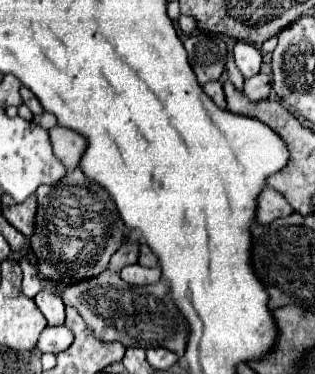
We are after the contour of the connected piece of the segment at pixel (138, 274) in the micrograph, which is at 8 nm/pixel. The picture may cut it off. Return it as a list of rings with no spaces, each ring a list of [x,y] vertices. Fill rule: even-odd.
[[[128,265],[120,271],[120,277],[130,283],[130,285],[150,285],[160,279],[160,269],[158,267],[142,267],[142,265]]]

